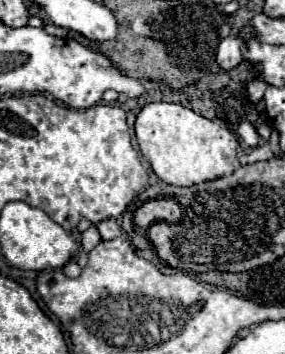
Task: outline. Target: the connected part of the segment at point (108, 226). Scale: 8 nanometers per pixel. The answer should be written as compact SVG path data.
M104 219L96 225L96 229L102 239L116 239L116 237L120 237L120 231L122 231L116 219Z

